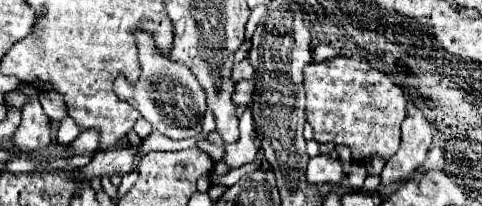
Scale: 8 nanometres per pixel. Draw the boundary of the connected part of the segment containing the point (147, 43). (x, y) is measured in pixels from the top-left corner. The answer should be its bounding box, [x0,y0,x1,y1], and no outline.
[115,31,207,139]

